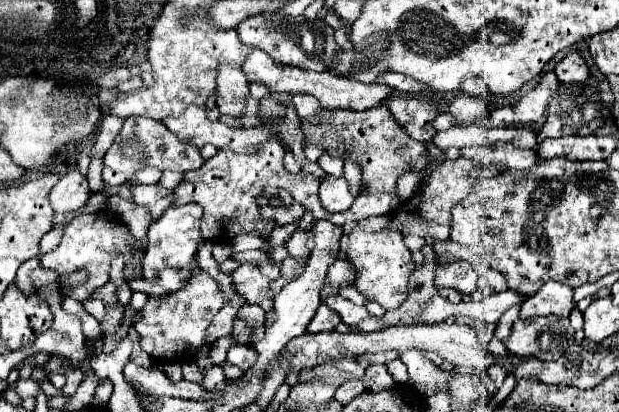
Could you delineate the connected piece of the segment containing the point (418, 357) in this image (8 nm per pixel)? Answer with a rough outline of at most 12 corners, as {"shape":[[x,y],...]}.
{"shape":[[423,350],[400,354],[415,387],[447,389],[451,372],[441,373]]}

